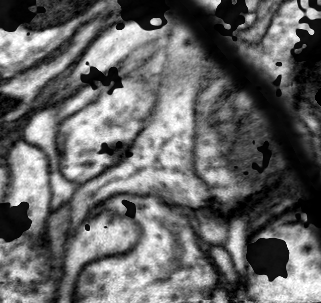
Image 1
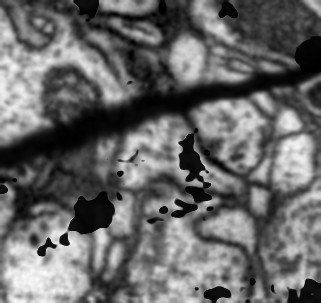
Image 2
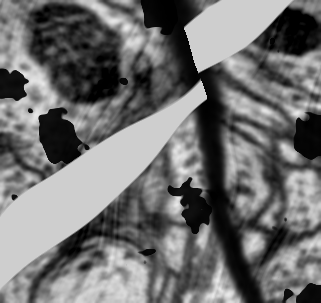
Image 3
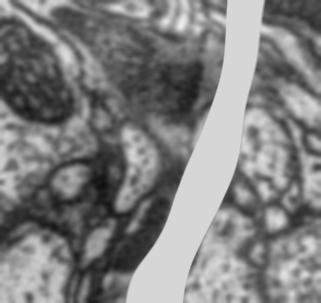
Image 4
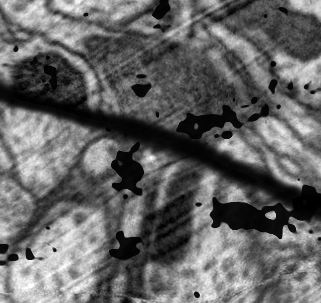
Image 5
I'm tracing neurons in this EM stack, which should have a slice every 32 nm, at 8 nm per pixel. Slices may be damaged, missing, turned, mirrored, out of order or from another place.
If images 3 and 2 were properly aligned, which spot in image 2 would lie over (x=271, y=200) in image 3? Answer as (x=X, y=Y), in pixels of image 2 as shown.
(x=263, y=158)

